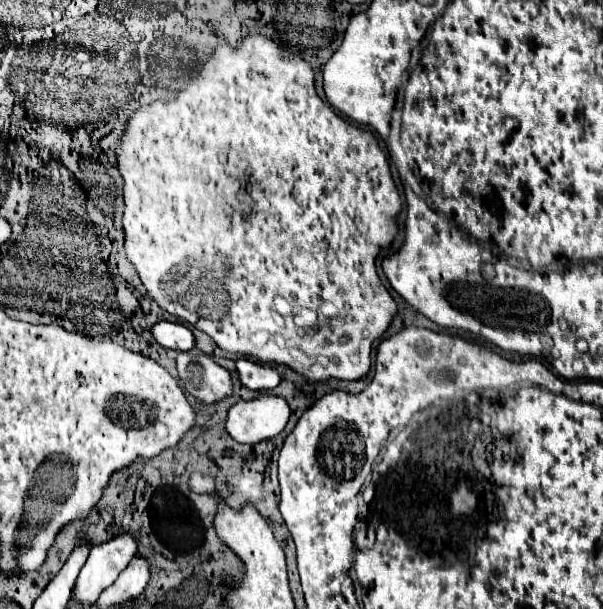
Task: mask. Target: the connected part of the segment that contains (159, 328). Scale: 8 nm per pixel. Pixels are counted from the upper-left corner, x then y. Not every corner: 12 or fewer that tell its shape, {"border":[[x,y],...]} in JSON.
{"border":[[174,322],[152,326],[156,342],[168,350],[194,348],[190,328]]}

